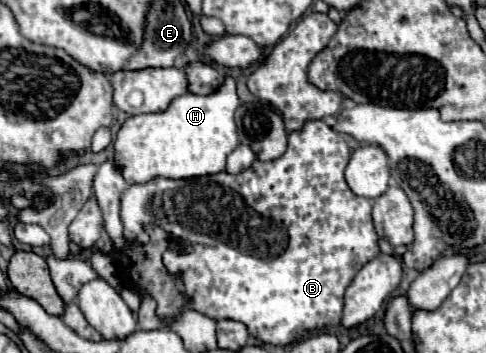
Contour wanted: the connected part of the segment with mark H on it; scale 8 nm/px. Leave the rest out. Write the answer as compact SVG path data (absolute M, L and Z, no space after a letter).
M227 76L225 82L211 94L207 96L197 96L197 94L183 94L173 98L169 108L165 112L157 114L139 114L139 116L129 116L115 140L115 154L113 162L121 170L123 178L129 182L149 182L155 176L163 178L195 178L195 176L207 176L207 174L217 174L225 170L225 158L235 150L239 144L237 138L237 126L233 120L233 114L239 106L237 98L236 81Z

